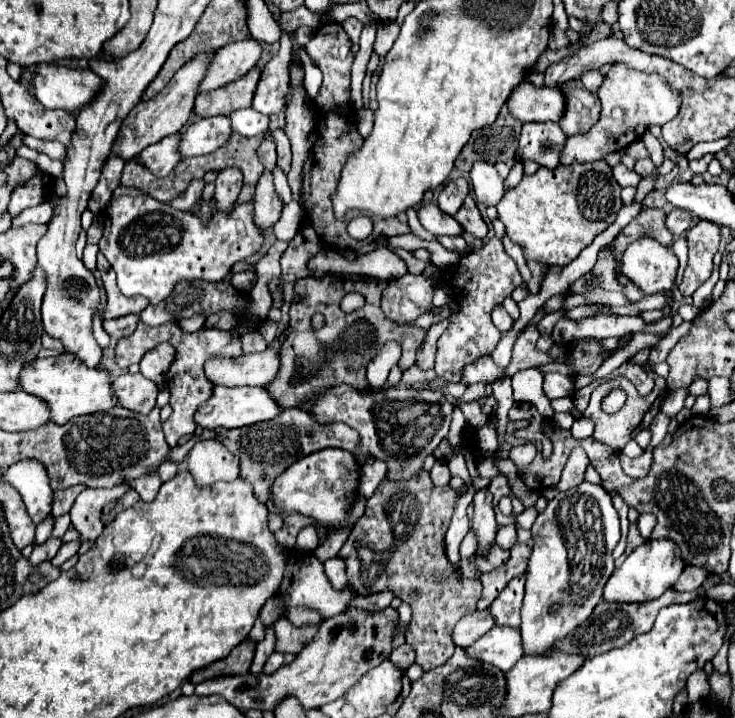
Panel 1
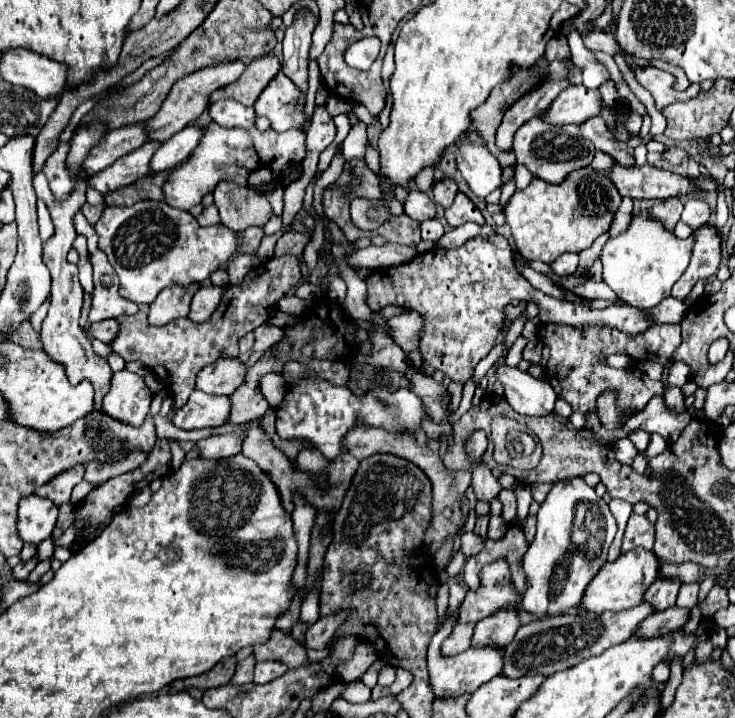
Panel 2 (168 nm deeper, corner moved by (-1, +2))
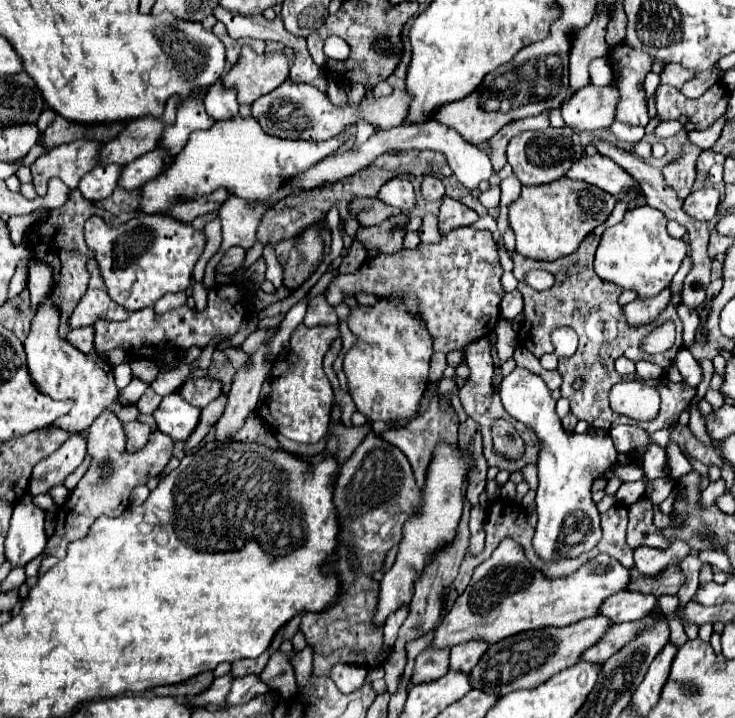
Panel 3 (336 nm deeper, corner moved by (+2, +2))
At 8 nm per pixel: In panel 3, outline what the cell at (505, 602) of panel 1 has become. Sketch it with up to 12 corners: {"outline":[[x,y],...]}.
{"outline":[[486,642],[450,650],[450,670],[470,672],[488,650]]}

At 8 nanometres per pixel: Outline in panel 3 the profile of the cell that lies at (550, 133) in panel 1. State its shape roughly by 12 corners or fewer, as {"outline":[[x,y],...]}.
{"outline":[[568,126],[522,132],[508,164],[524,186],[566,174],[584,152]]}

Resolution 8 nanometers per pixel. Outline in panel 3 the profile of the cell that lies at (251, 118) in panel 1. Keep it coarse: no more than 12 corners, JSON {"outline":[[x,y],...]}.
{"outline":[[216,82],[204,98],[214,120],[238,114],[236,88]]}

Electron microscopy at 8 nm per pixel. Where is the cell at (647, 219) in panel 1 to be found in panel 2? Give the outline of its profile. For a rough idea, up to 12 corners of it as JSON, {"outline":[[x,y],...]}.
{"outline":[[679,198],[657,202],[649,216],[673,230],[679,222],[683,202]]}

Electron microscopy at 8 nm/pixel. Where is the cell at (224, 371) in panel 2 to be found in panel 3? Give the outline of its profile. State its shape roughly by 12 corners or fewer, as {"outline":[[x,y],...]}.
{"outline":[[214,378],[188,380],[178,392],[196,408],[220,396]]}

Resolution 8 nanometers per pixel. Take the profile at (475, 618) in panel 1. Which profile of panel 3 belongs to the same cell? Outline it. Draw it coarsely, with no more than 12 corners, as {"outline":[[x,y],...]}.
{"outline":[[448,648],[420,652],[412,682],[424,684],[448,672]]}

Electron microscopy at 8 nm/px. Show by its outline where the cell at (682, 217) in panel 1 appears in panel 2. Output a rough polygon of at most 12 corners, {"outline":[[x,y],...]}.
{"outline":[[687,198],[681,222],[695,230],[709,222],[711,210],[703,198]]}

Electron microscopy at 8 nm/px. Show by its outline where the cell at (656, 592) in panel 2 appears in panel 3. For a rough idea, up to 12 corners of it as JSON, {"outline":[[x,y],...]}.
{"outline":[[624,590],[604,600],[600,616],[612,624],[636,622],[656,596]]}

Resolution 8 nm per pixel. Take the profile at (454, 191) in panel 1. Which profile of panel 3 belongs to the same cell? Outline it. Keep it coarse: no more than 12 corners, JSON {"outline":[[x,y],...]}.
{"outline":[[426,176],[420,184],[424,200],[444,198],[444,184],[436,176]]}

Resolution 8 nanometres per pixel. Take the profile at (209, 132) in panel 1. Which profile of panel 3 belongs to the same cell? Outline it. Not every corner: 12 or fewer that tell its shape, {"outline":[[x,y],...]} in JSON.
{"outline":[[152,150],[120,172],[118,186],[136,190],[156,178],[162,150]]}

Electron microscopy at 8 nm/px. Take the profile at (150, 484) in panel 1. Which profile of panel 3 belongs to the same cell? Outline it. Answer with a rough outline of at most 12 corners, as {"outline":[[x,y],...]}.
{"outline":[[54,486],[48,490],[56,506],[62,506],[70,496],[66,486]]}

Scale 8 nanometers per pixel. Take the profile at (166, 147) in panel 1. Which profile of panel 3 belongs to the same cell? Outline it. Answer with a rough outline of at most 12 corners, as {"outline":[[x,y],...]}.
{"outline":[[96,166],[78,184],[90,202],[108,198],[122,166]]}

